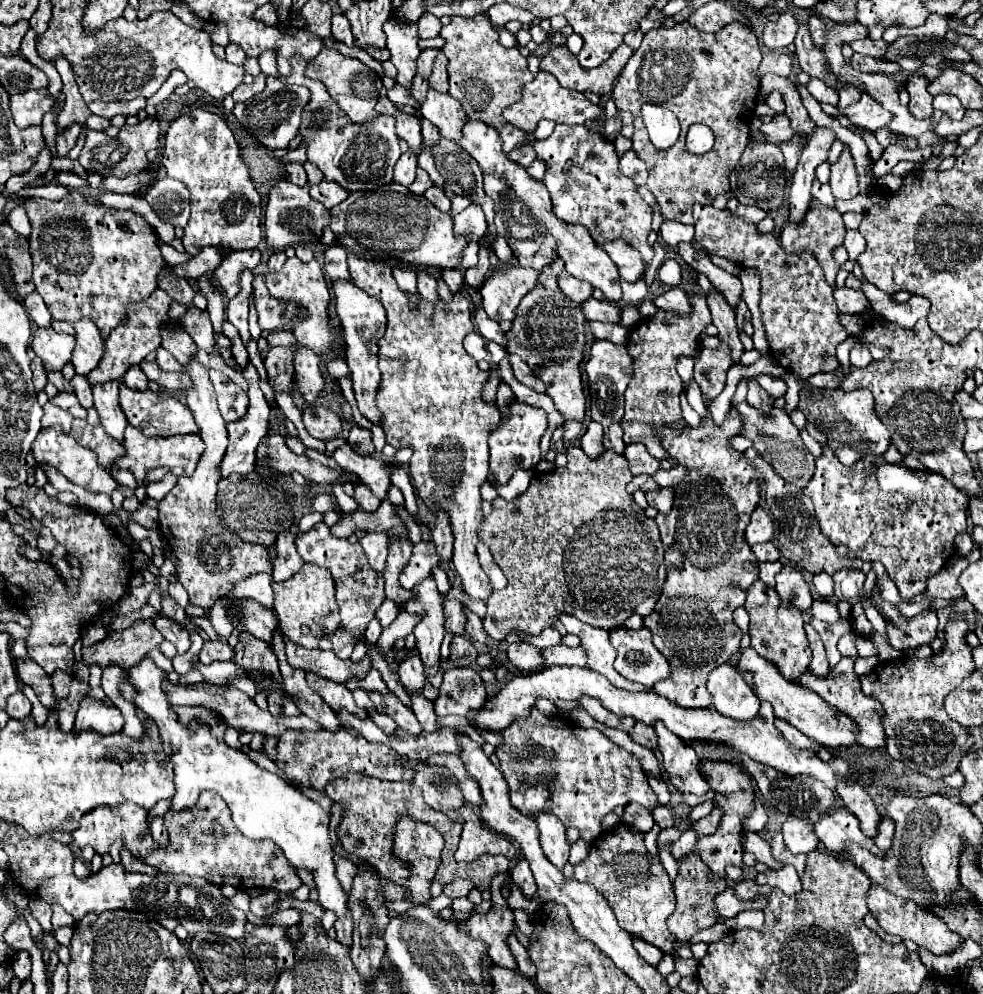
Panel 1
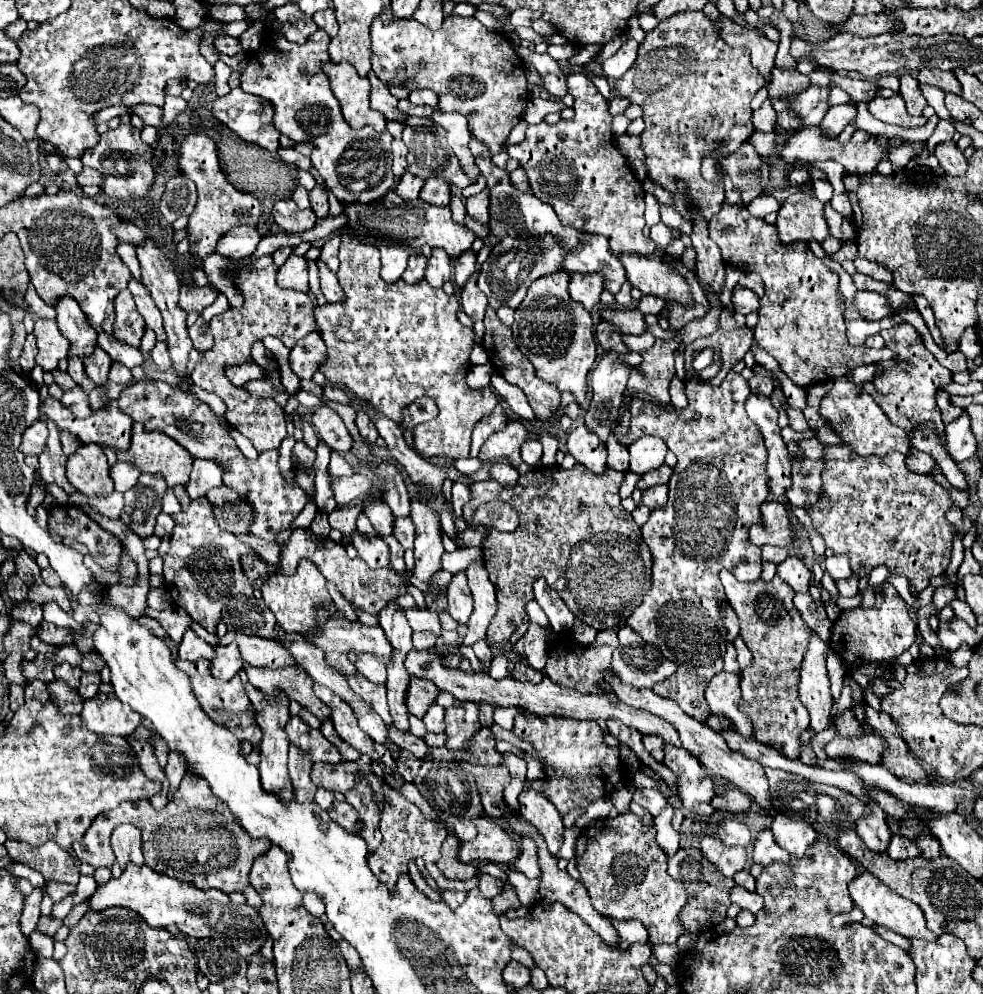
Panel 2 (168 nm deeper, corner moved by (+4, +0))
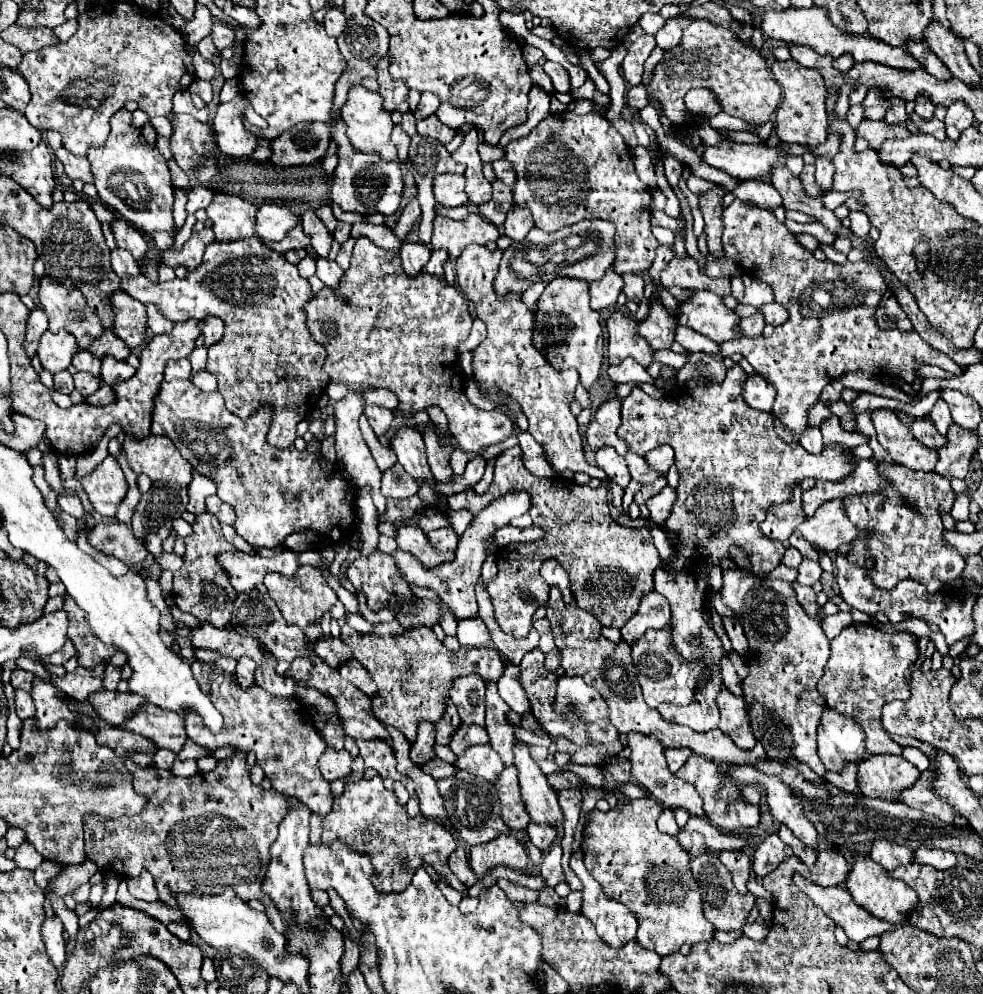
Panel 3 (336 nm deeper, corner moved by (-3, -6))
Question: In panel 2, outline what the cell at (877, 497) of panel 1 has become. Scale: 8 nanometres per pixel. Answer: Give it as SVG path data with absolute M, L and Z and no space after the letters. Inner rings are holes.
M842 443L826 445L824 455L824 499L806 507L806 511L816 531L822 535L826 547L830 547L834 555L846 555L850 559L852 573L860 579L868 577L874 567L884 565L890 569L890 573L908 577L916 591L926 589L930 585L930 577L938 577L946 571L952 555L952 525L944 517L944 513L954 507L948 499L948 491L940 487L932 477L908 471L908 467L904 465L904 455L896 451L890 451L880 459L864 459Z

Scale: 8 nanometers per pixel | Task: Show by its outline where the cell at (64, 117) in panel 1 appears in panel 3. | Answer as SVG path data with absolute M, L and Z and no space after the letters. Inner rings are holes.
M153 117L149 122L156 129L157 133L169 139L173 132L170 122L165 117Z

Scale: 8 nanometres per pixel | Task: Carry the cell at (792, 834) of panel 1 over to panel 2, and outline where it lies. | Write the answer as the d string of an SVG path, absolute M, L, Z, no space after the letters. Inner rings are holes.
M778 813L772 821L772 833L776 843L786 849L790 855L802 857L806 849L816 841L816 831L804 823L804 821L794 821L788 815Z

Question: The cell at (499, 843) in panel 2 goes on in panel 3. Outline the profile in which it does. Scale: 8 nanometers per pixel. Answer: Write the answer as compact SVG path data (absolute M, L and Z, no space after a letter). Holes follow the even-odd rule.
M501 833L499 837L483 845L473 845L469 851L469 863L473 873L477 877L483 877L485 873L489 873L493 867L499 865L523 871L529 863L529 855L525 845L517 839L517 835Z

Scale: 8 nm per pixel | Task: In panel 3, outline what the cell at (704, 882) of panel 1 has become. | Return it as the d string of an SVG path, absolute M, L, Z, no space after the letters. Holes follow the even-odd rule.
M703 853L699 857L693 857L691 859L691 871L693 871L693 879L697 881L697 887L701 891L705 919L717 931L735 931L735 929L741 929L745 925L745 919L747 919L749 911L755 905L755 897L749 891L747 893L739 893L735 889L735 885L731 881L731 873L719 861L719 857L713 855L713 853Z

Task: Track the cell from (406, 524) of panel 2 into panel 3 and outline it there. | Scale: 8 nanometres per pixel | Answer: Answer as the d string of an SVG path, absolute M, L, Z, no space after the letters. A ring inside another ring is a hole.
M443 527L443 529L437 529L437 531L429 531L427 533L427 539L431 539L429 543L435 549L441 549L441 551L455 549L457 547L457 541L459 541L459 537L449 527Z

